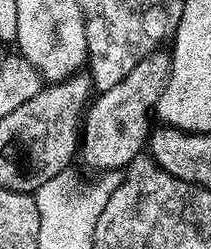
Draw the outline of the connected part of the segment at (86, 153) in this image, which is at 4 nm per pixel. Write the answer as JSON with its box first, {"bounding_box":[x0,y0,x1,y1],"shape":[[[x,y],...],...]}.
{"bounding_box":[78,50,172,174],"shape":[[[164,50],[152,52],[118,86],[99,93],[89,103],[88,111],[82,125],[80,147],[78,149],[79,163],[93,168],[96,174],[109,172],[115,168],[127,169],[128,163],[145,151],[150,131],[148,119],[153,119],[156,104],[162,98],[162,90],[172,71],[169,53]]]}

